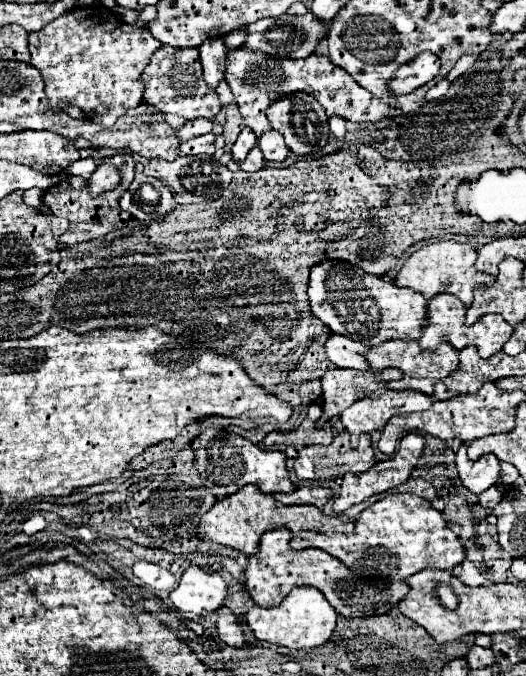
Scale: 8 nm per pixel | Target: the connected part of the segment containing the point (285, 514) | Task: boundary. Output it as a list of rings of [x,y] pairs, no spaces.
[[[255,485],[243,486],[239,492],[231,494],[225,500],[215,502],[215,506],[201,518],[199,524],[199,538],[201,540],[211,540],[223,546],[231,546],[245,556],[257,554],[259,552],[259,538],[267,530],[275,528],[287,528],[293,534],[299,534],[303,530],[313,530],[313,532],[337,532],[341,530],[339,518],[325,516],[321,510],[315,506],[285,506],[277,502],[271,494],[263,494]]]

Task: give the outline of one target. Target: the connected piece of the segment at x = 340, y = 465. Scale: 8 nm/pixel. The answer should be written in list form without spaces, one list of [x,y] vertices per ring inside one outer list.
[[[341,432],[329,446],[307,446],[295,460],[295,474],[299,480],[329,480],[347,472],[365,472],[375,464],[371,438],[367,450],[353,450],[349,434]]]

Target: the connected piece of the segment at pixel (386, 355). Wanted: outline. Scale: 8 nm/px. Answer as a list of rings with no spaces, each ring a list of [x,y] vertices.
[[[387,340],[375,348],[369,348],[365,352],[365,358],[369,360],[373,370],[383,370],[383,368],[399,368],[403,372],[403,380],[399,382],[389,382],[387,386],[401,392],[401,390],[417,390],[423,394],[429,394],[433,398],[433,386],[439,382],[439,378],[447,378],[451,372],[459,368],[459,352],[451,344],[439,344],[437,350],[423,350],[415,340],[407,342],[397,342],[397,340]]]

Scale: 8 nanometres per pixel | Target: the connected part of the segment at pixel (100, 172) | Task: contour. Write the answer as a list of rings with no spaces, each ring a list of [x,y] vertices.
[[[103,162],[87,180],[85,186],[93,196],[105,194],[109,190],[115,190],[121,182],[121,172],[117,166],[113,166],[111,162]]]

